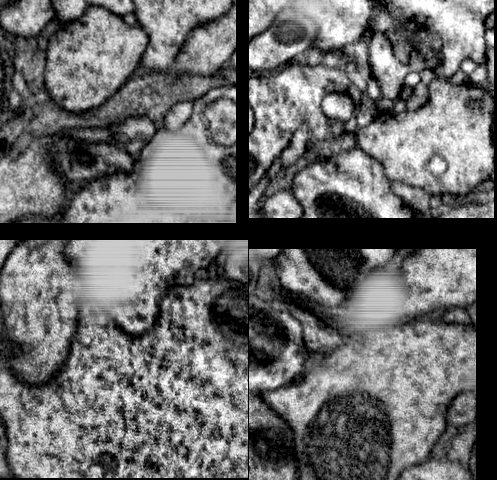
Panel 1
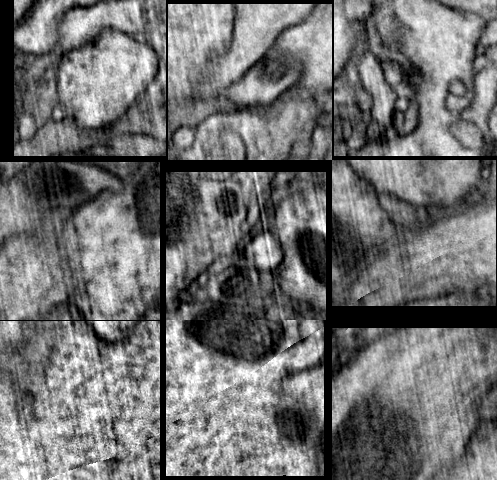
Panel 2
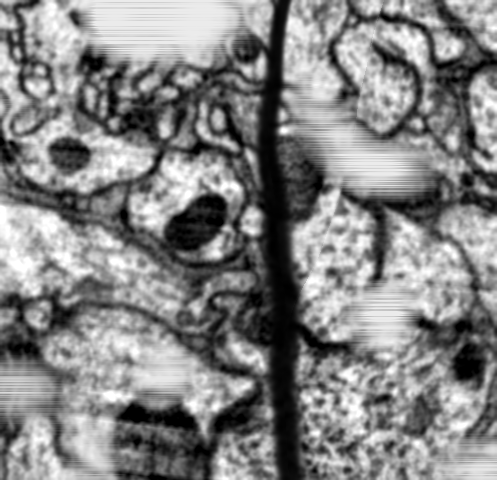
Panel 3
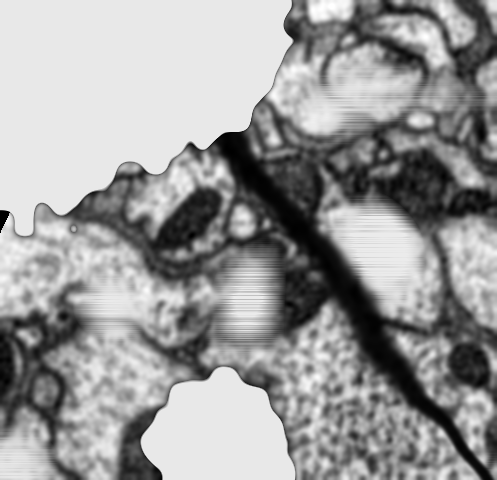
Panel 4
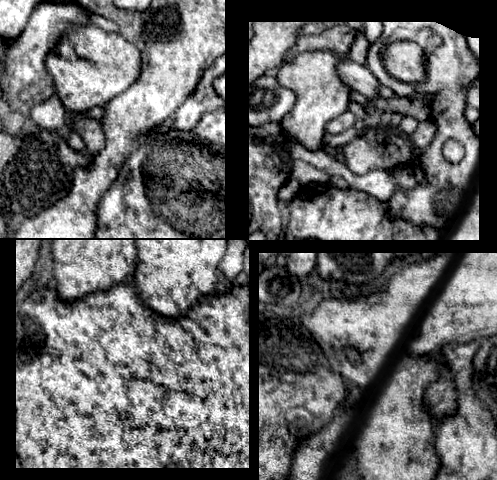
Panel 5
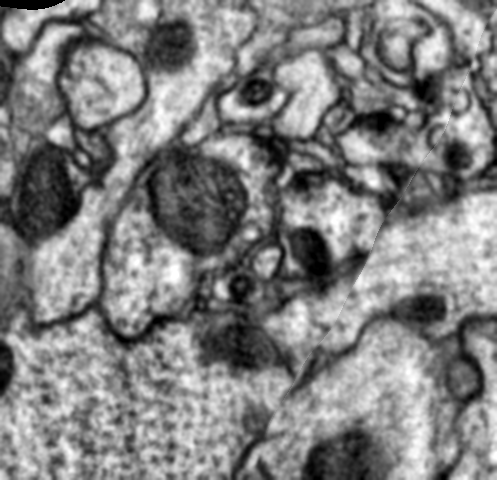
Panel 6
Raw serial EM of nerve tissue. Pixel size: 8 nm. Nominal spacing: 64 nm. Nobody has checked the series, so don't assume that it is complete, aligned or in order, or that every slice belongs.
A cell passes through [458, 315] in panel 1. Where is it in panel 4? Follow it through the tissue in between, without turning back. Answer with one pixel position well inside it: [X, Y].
[32, 339]

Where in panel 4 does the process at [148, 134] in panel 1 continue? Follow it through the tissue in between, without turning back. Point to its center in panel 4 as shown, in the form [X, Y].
[361, 152]

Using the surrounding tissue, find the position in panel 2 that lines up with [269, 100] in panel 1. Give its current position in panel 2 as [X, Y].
[261, 131]

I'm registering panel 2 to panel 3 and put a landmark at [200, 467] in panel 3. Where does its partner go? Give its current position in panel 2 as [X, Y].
[316, 470]

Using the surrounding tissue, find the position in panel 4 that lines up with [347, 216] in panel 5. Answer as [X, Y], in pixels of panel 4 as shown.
[177, 167]

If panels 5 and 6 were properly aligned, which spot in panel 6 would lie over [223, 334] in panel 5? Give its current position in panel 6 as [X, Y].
[177, 357]

